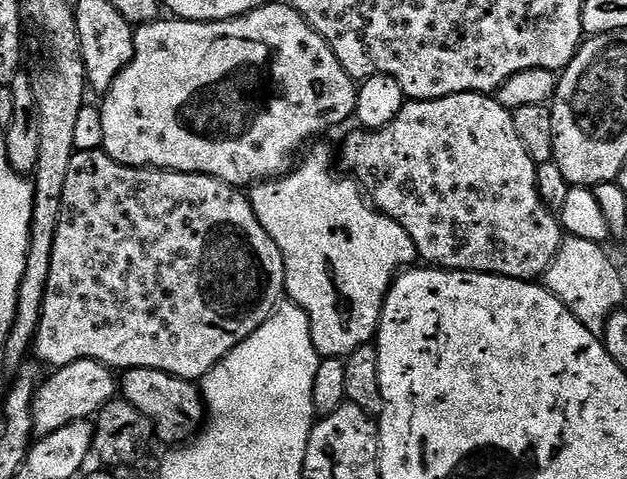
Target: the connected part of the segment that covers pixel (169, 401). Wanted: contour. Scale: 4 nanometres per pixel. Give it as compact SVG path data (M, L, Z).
M153 368L125 370L121 374L121 396L133 404L141 416L149 418L155 429L155 438L163 441L167 448L192 441L205 422L203 395L200 387L190 378L178 378Z

